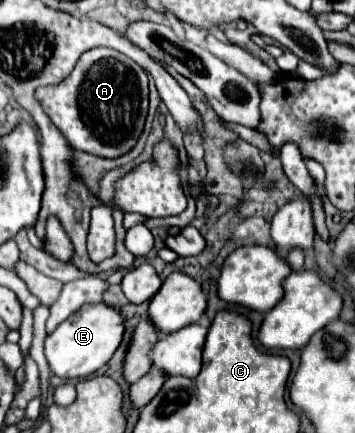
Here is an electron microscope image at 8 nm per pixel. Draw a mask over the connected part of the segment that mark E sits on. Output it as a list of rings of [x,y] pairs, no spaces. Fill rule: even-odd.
[[[105,303],[85,305],[67,321],[63,321],[51,335],[45,339],[45,357],[53,375],[61,379],[79,379],[101,369],[123,337],[123,315]]]

